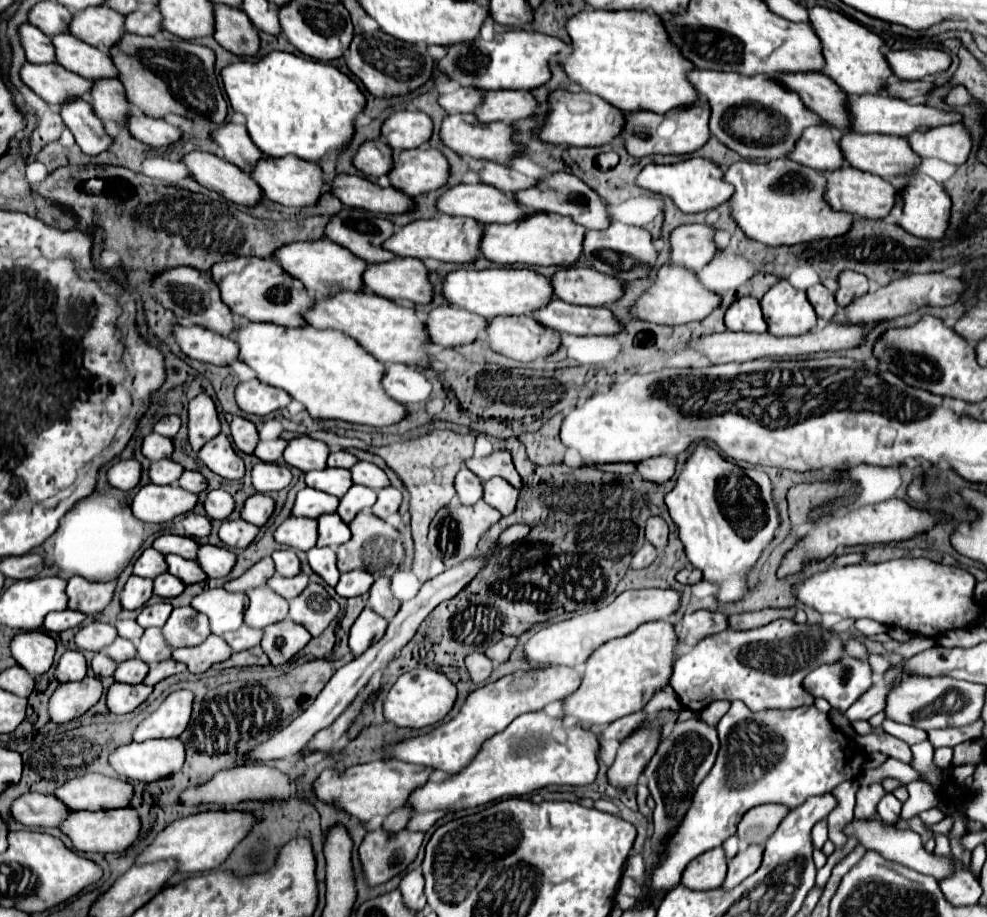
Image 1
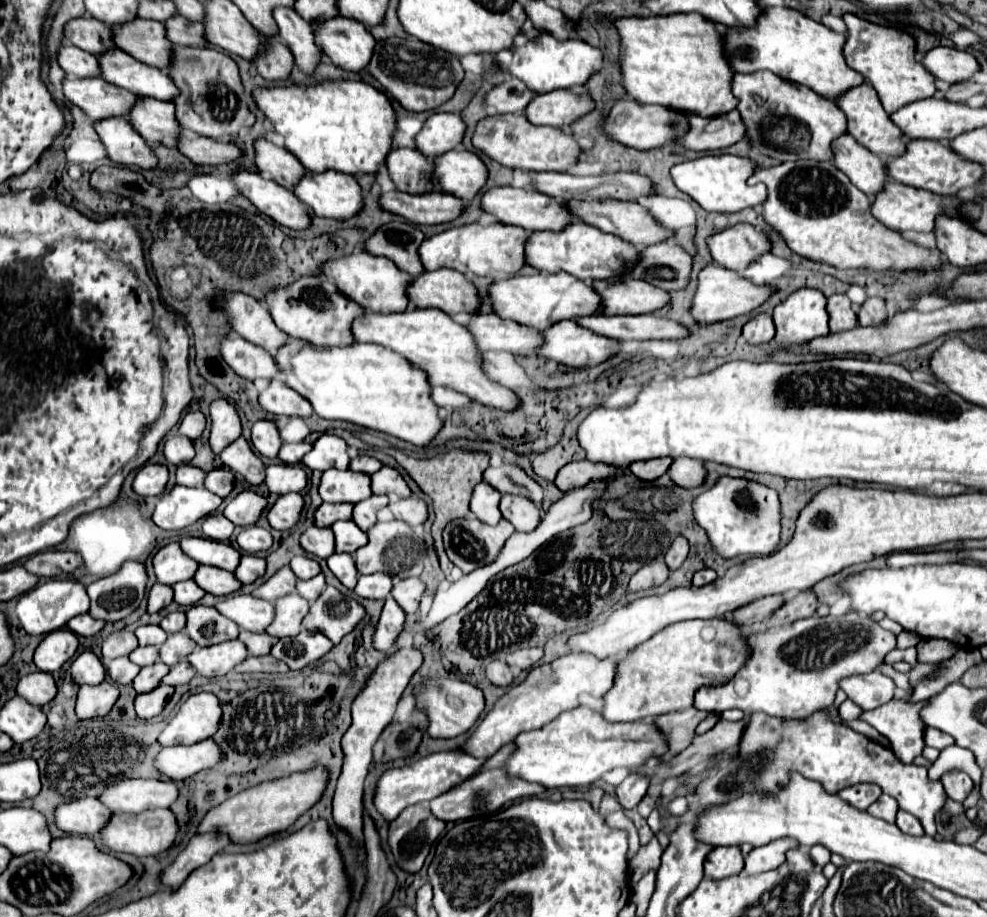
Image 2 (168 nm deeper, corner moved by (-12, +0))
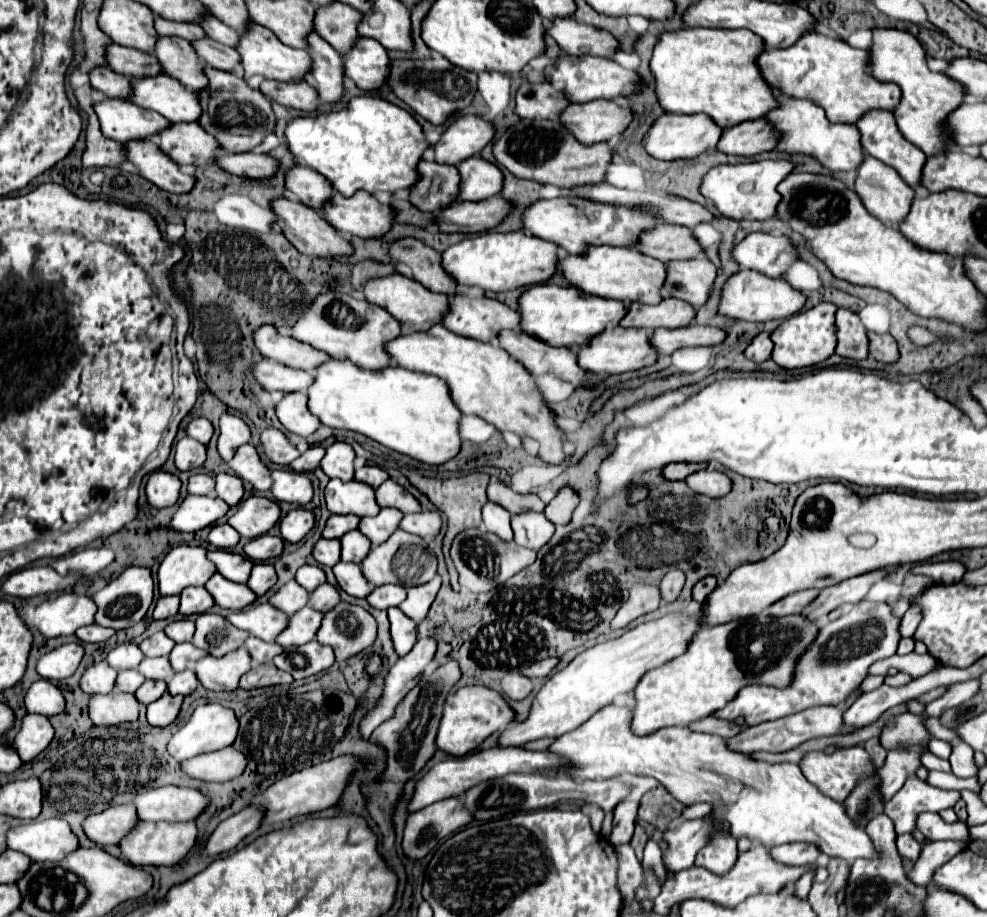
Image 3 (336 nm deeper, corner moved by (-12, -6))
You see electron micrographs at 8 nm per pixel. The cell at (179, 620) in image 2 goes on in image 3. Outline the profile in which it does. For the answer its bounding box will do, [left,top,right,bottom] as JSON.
[165,618,195,642]

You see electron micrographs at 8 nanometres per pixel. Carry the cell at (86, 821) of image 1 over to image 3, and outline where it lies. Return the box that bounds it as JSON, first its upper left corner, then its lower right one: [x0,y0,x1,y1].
[121,820,197,866]

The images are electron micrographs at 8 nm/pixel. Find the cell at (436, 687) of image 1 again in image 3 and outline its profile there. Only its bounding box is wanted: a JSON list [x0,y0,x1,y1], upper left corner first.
[437,686,515,758]

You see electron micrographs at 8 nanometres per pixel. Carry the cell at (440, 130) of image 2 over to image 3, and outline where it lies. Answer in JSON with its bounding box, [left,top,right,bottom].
[433,116,495,164]

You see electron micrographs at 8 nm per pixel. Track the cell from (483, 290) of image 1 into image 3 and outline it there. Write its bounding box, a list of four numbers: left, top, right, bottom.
[519,284,627,348]

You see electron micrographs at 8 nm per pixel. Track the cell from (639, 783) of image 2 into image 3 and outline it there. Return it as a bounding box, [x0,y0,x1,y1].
[609,802,639,846]

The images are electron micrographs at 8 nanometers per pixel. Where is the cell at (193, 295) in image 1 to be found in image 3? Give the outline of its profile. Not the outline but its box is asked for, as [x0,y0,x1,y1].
[255,326,331,370]

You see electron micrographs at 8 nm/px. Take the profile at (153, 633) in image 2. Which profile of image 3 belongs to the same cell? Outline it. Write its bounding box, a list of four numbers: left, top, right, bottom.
[139,632,175,658]

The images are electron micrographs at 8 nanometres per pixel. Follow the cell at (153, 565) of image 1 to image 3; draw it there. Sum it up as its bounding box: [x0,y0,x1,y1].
[159,546,215,596]

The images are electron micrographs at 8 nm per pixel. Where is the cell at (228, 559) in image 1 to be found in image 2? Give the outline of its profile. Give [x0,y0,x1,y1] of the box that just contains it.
[235,554,265,584]

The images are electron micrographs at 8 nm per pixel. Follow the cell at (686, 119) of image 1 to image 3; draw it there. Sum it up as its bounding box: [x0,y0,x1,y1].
[717,118,779,158]

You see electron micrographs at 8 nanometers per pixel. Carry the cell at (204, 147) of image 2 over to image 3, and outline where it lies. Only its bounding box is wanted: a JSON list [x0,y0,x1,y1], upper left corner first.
[217,152,279,178]

